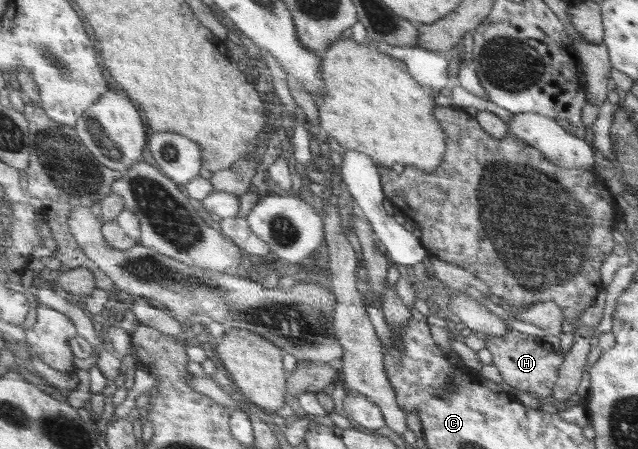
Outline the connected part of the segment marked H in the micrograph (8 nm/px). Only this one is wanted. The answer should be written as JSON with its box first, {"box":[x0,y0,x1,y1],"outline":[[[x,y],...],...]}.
{"box":[483,329,562,400],"outline":[[[508,329],[506,336],[502,338],[494,336],[483,336],[485,348],[492,355],[492,365],[494,365],[500,375],[508,385],[523,392],[536,393],[541,400],[550,400],[553,396],[553,390],[560,379],[558,376],[558,365],[562,363],[562,357],[554,353],[552,343],[549,338],[539,339],[524,335],[513,329]]]}

